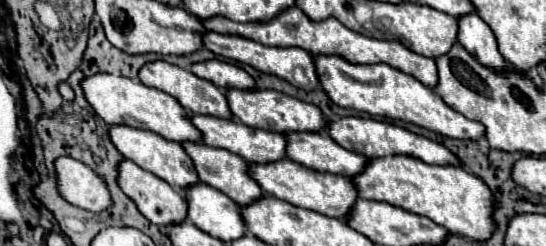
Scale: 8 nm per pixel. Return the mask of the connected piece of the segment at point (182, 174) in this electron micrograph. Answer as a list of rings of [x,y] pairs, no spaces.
[[[110,126],[110,138],[122,156],[136,162],[140,168],[152,172],[154,176],[166,180],[176,190],[178,188],[186,190],[186,188],[196,186],[200,182],[192,158],[186,154],[186,150],[178,142],[164,140],[162,136],[158,136],[150,130],[138,130],[138,128],[130,128],[130,126]]]

